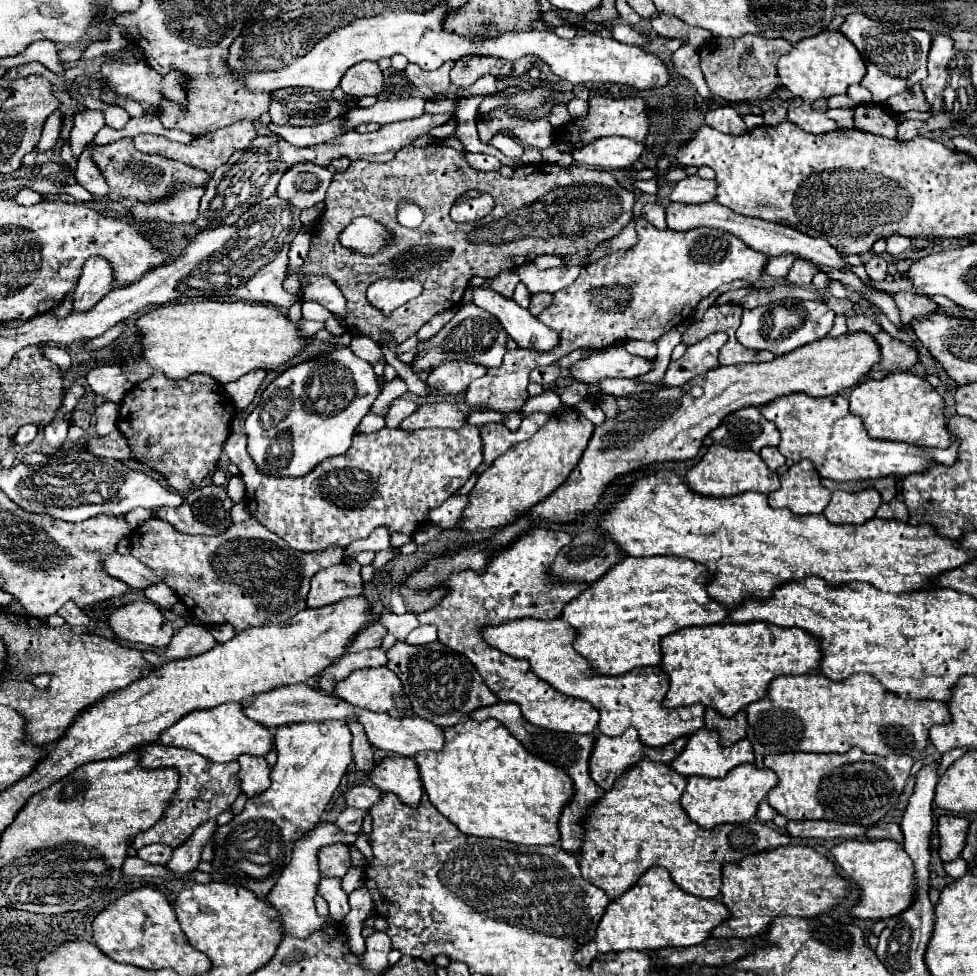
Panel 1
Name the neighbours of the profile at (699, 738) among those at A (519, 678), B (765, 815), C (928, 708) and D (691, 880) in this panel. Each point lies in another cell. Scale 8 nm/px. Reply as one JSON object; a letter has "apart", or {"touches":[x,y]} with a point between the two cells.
{"A":"apart","B":"apart","C":{"touches":[752,747]},"D":{"touches":[677,772]}}

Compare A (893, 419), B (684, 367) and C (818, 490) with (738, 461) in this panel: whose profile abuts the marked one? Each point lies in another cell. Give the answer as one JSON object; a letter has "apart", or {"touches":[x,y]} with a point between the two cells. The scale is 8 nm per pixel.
{"A":"apart","B":"apart","C":{"touches":[779,484]}}

